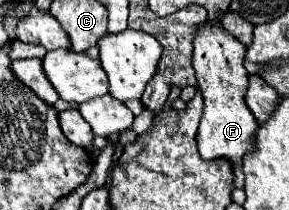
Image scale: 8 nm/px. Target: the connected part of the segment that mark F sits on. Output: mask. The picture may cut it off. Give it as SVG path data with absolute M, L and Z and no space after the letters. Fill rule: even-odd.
M207 21L199 27L195 37L193 67L197 71L197 85L205 99L203 117L197 131L197 147L205 161L209 159L227 159L235 167L235 187L243 187L243 157L255 151L255 133L259 123L245 105L245 93L249 87L249 75L243 67L247 47L239 43L233 35L221 29L221 23L213 25Z

